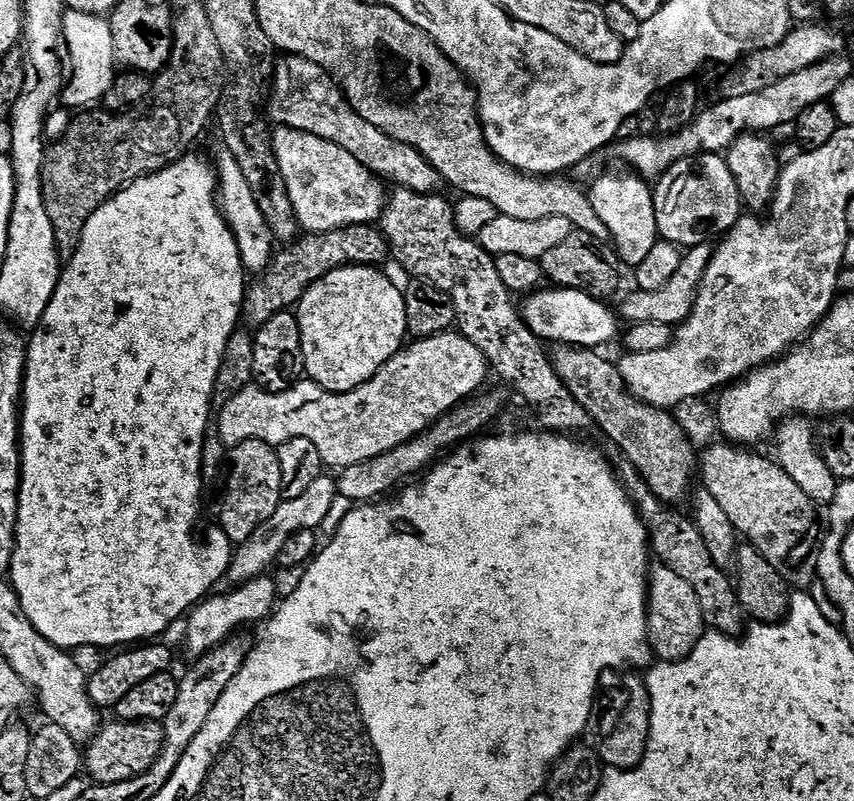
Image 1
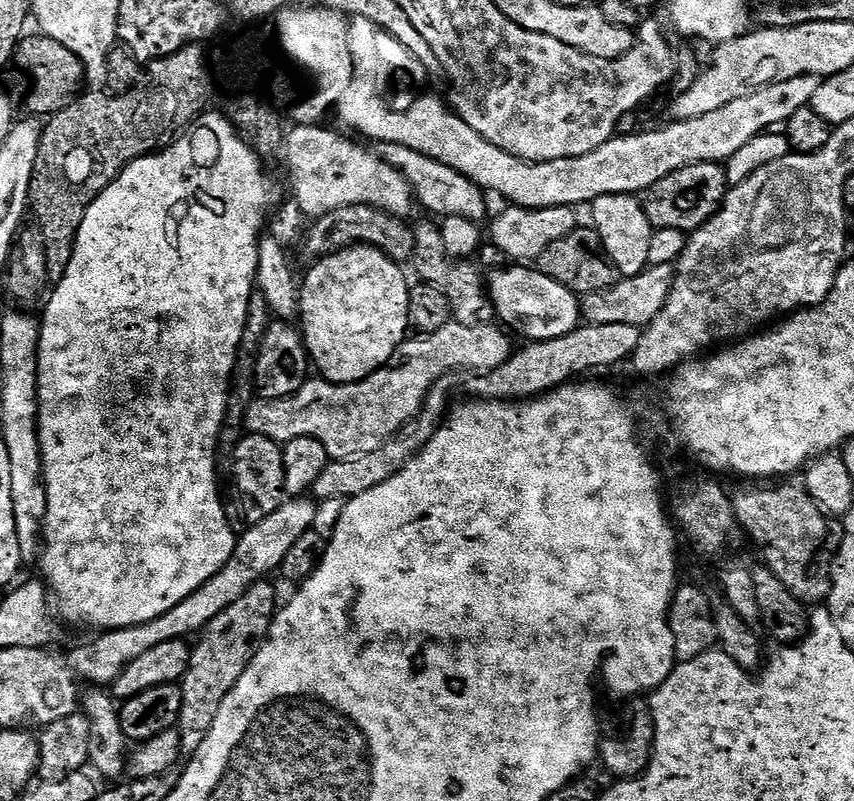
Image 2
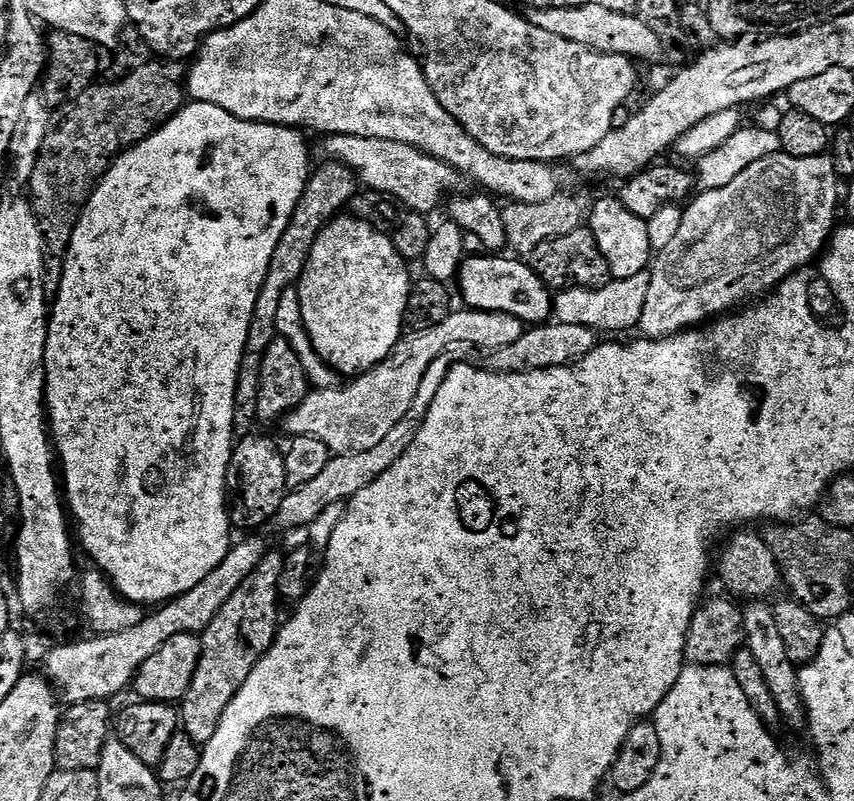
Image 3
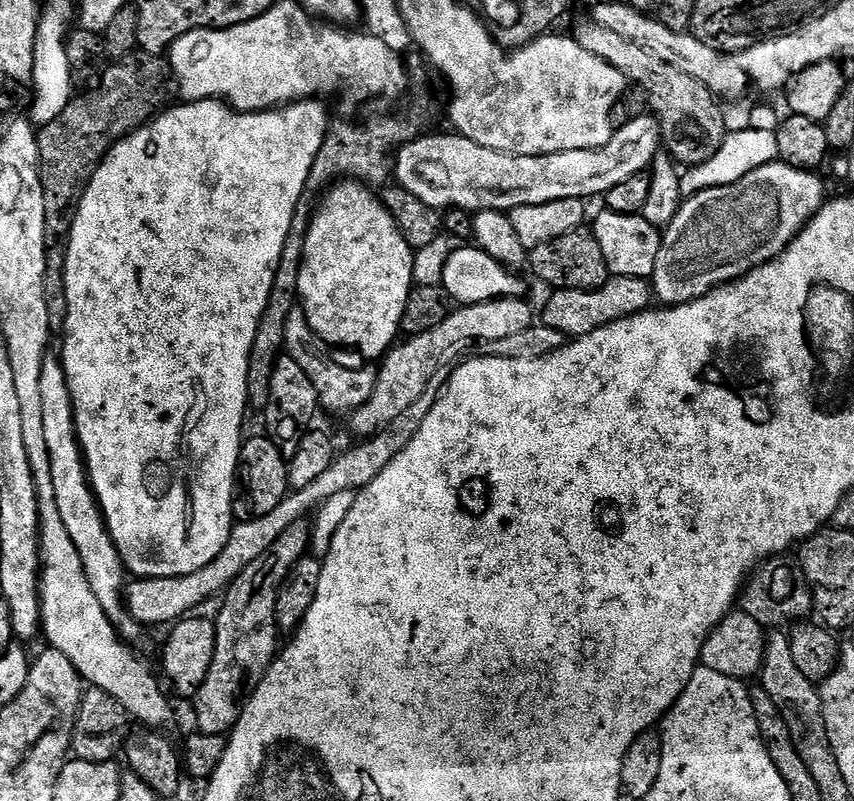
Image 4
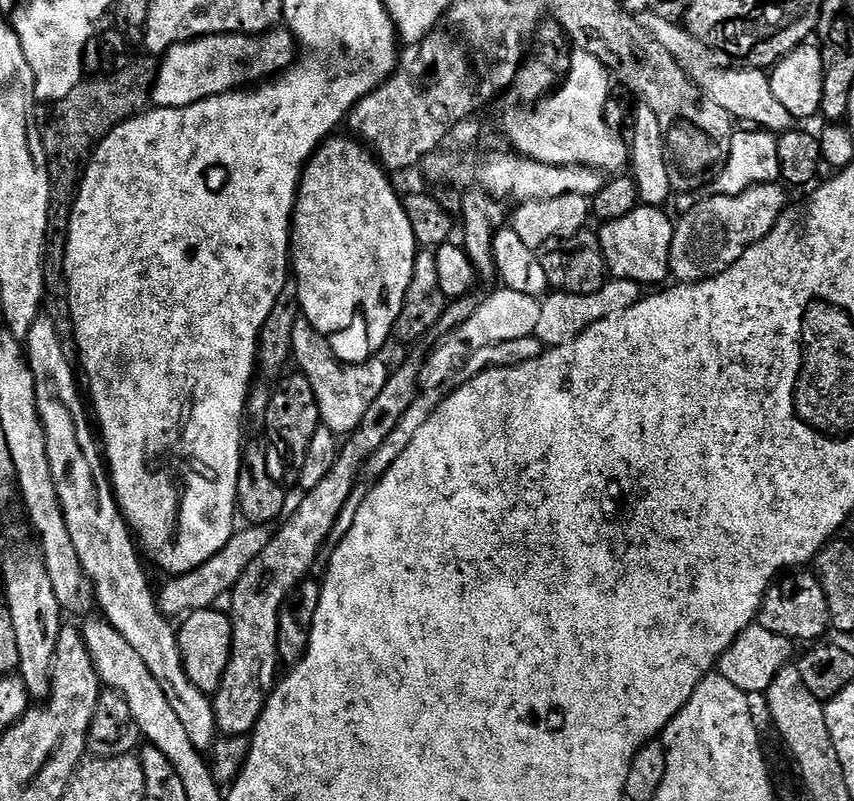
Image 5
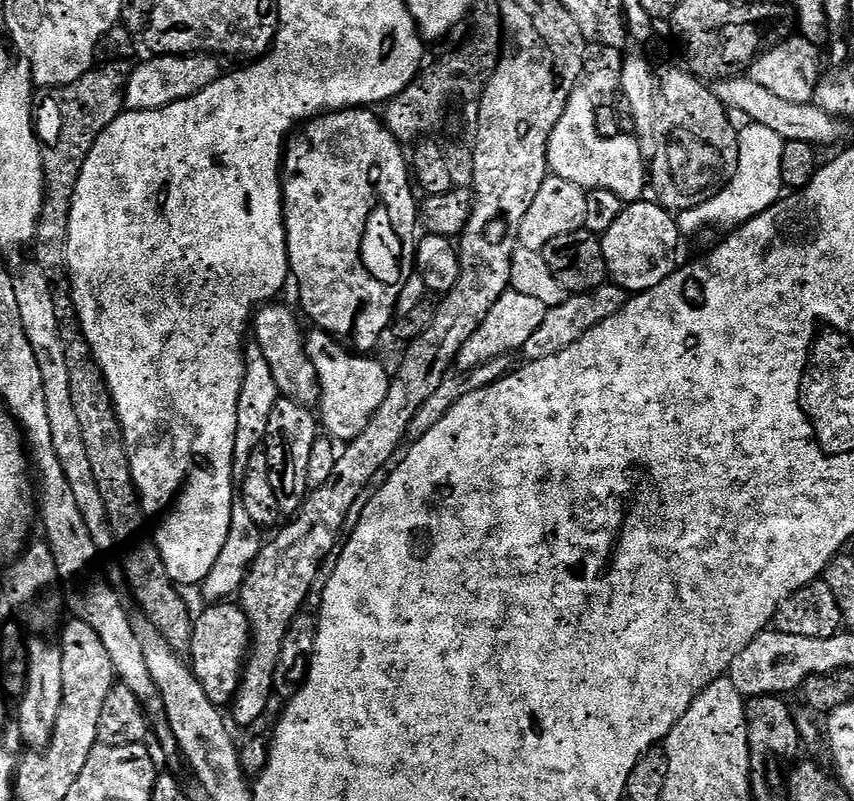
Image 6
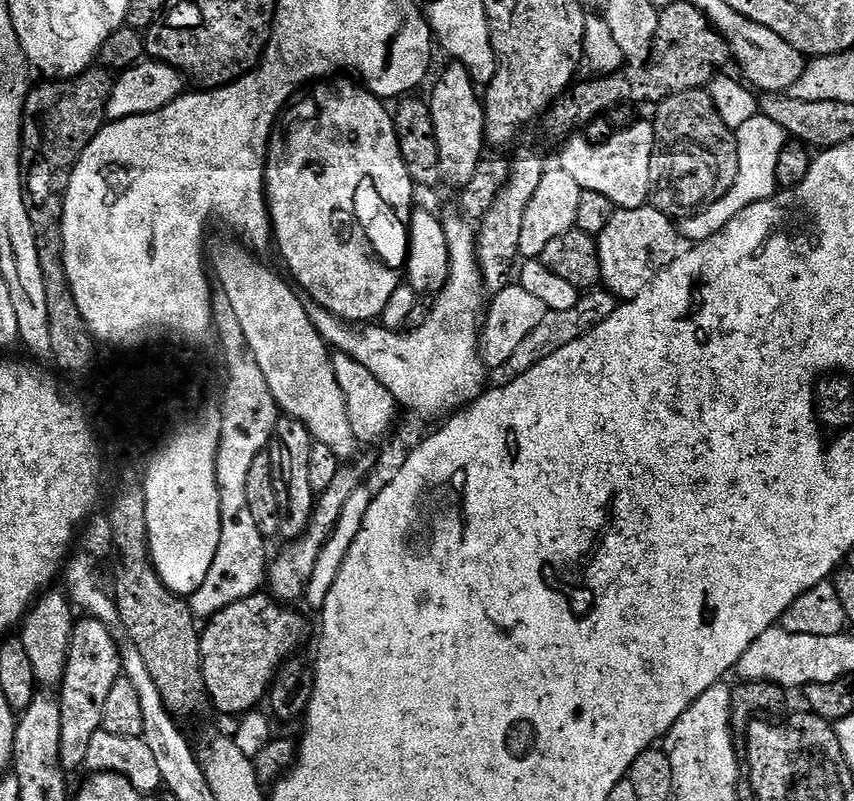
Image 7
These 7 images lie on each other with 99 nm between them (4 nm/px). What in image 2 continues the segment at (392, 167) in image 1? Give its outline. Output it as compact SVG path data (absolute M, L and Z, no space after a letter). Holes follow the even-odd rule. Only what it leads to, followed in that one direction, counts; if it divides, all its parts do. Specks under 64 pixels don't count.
M381 143L378 148L378 155L390 166L394 166L394 170L398 170L402 174L402 178L408 180L415 203L419 207L421 204L426 211L433 212L436 218L454 216L470 218L477 222L484 222L484 219L486 219L485 221L489 219L489 197L484 189L478 187L470 178L458 174L458 170L450 170L450 166L446 166L434 158L430 158L426 154L418 154L418 150L410 150L406 146L398 144Z

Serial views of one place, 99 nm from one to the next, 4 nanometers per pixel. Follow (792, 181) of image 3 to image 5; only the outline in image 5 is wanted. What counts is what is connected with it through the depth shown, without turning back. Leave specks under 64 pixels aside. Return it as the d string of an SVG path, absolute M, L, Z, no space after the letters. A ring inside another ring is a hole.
M780 182L756 184L745 192L734 194L733 196L705 195L705 200L700 200L691 205L688 211L683 213L675 221L672 230L672 245L670 246L670 258L668 259L668 270L673 281L682 284L696 284L700 280L709 280L712 276L717 276L738 262L742 254L750 246L754 246L778 222L778 218L784 213L785 208L789 207L790 199L786 193L785 185Z

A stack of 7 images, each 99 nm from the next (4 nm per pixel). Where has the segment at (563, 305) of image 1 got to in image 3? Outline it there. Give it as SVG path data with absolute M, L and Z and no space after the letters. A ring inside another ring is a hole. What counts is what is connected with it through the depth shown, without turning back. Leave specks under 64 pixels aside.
M483 254L478 256L469 255L465 259L464 265L460 267L460 275L458 277L458 285L460 284L460 292L458 288L458 296L465 300L469 309L478 312L505 312L511 316L517 316L525 326L535 326L551 321L554 316L554 296L548 285L542 282L542 278L538 278L538 274L532 268L531 263L522 261L520 258L512 258L516 260L507 260L504 254Z

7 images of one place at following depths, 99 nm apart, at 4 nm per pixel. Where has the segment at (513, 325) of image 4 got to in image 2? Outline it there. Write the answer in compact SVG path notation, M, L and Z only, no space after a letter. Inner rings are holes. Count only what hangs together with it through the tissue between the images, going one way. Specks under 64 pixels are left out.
M449 322L429 336L416 336L405 339L400 349L393 354L388 363L380 367L374 374L353 384L332 384L323 378L310 378L294 395L281 400L253 399L247 405L247 431L254 436L265 436L277 442L287 442L294 438L314 438L326 446L329 461L349 460L362 454L370 454L370 450L378 450L392 437L399 428L404 428L418 414L424 405L424 399L430 394L432 387L445 379L447 372L456 372L465 368L471 374L489 372L502 366L514 351L514 344L508 341L509 333L495 323L478 326L462 326Z

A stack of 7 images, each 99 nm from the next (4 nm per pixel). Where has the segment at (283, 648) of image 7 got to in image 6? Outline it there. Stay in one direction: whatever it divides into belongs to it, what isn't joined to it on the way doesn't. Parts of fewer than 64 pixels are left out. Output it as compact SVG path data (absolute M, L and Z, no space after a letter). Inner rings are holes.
M219 602L205 607L205 612L195 617L192 625L192 646L190 649L190 667L198 678L202 690L206 690L206 698L221 706L231 705L236 696L236 688L244 671L246 657L250 651L250 629L243 608L236 602Z

